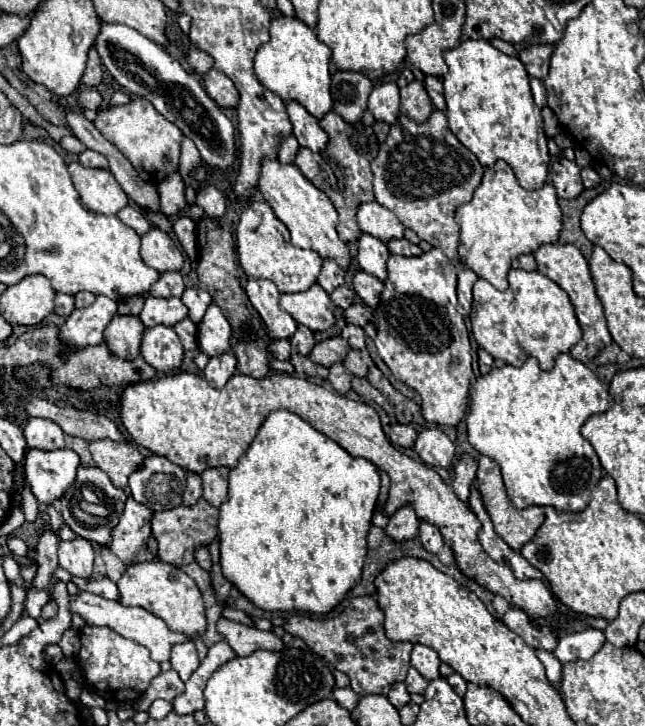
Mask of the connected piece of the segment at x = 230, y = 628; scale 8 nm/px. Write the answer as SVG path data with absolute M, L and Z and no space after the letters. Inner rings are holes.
M221 618L217 628L225 636L229 646L237 652L237 656L249 656L255 650L281 652L285 648L285 642L277 634L249 628L245 624L237 624L237 622L231 622L227 618Z

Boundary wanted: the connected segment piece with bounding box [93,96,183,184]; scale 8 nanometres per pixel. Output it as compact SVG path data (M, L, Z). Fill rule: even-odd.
M135 96L129 104L101 110L93 124L109 142L113 142L119 148L123 156L127 156L137 174L149 184L159 184L167 176L177 172L183 134L175 124L165 120L145 98Z

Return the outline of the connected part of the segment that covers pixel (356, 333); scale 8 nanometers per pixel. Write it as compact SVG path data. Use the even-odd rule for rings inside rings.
M347 324L341 332L341 338L349 342L351 348L357 348L357 350L365 350L365 332L363 328L359 326L353 326L353 324Z

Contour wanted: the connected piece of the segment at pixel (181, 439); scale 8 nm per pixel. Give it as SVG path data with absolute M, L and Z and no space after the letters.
M179 372L159 380L133 384L121 394L121 418L133 440L153 454L165 456L173 464L195 474L215 466L233 468L253 442L267 414L273 410L289 410L297 414L315 430L335 440L351 456L367 458L373 466L387 472L391 478L391 488L383 512L393 516L395 510L413 506L419 520L437 526L443 538L451 542L459 570L473 578L479 586L503 596L509 604L523 610L535 628L541 628L543 624L553 628L567 624L565 616L551 620L555 614L559 614L559 606L543 580L517 580L507 564L495 562L481 548L477 538L481 524L475 512L471 512L471 508L467 508L467 504L455 496L453 488L447 486L433 468L401 454L391 442L387 442L379 414L369 404L349 400L337 392L325 390L319 384L289 374L271 374L259 380L235 374L229 378L225 388L217 390L197 374Z

